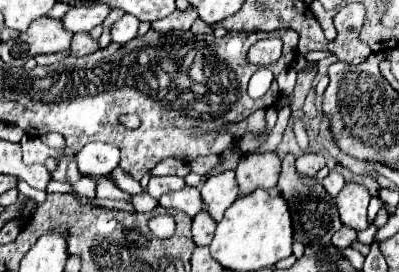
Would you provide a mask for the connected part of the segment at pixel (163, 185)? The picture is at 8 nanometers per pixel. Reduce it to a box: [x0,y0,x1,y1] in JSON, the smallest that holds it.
[147,176,185,198]

